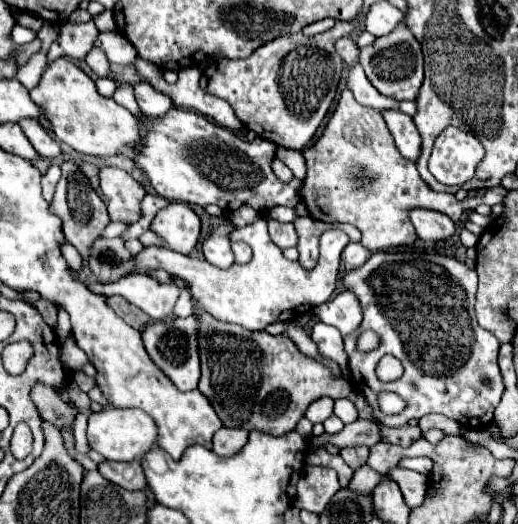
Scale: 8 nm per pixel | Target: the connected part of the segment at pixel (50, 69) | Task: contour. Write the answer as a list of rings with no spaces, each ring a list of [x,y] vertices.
[[[64,57],[56,59],[44,69],[40,83],[30,91],[30,95],[34,103],[44,107],[46,121],[50,123],[56,139],[64,141],[80,153],[96,157],[114,157],[142,147],[140,125],[134,115],[122,105],[118,105],[114,99],[102,97],[96,91],[94,81],[80,67],[76,67]]]

